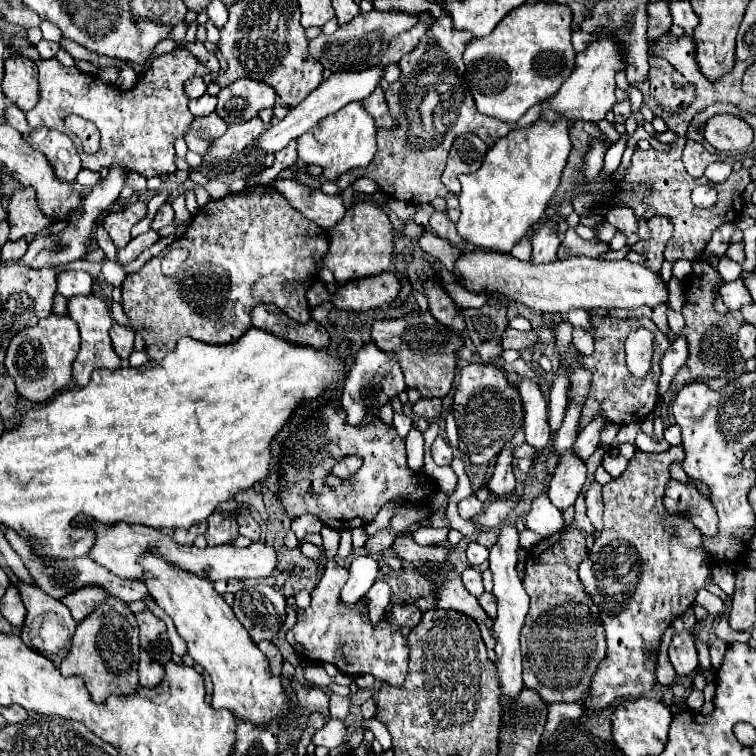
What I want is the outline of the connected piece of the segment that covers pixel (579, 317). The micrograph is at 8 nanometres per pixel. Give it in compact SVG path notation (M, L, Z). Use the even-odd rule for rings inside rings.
M569 310L567 312L567 322L573 324L573 328L583 328L583 330L591 330L589 324L589 314L585 310Z

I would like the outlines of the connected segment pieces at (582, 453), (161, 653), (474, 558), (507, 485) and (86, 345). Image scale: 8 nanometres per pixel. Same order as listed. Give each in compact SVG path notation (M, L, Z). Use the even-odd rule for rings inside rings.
M595 416L595 420L591 420L577 436L577 444L575 444L575 454L581 458L581 460L587 460L595 450L597 450L597 444L599 444L599 432L609 426L609 422L603 418L603 416Z
M143 610L137 616L137 624L139 624L139 644L145 652L149 652L149 656L153 656L153 660L157 660L159 664L165 664L171 660L173 652L171 652L171 644L167 638L167 630L165 630L165 622L159 620L151 610Z
M472 541L468 544L465 554L467 554L467 560L469 560L471 566L481 566L483 562L488 561L489 549L475 541Z
M519 430L519 434L509 442L505 444L505 448L501 450L501 454L497 456L497 466L495 466L495 472L491 476L491 480L487 482L489 490L495 494L495 496L507 496L509 492L515 490L515 476L513 476L513 470L511 470L511 462L513 462L513 454L511 454L511 448L513 446L519 446L525 442L525 436L523 436L523 430Z
M73 296L67 300L67 314L77 322L79 332L81 332L81 350L77 360L73 362L73 378L79 386L85 386L91 378L91 372L97 368L109 368L109 370L117 370L121 368L121 360L115 354L113 346L111 346L111 338L109 338L109 330L113 326L113 318L109 316L109 308L107 304L95 296Z

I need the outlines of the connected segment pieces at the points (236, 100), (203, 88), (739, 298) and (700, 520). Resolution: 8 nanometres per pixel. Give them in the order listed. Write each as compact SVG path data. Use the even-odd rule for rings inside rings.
M251 78L235 80L217 94L217 114L225 124L241 124L255 118L261 110L271 108L277 100L277 94L267 84L261 84Z
M191 78L185 83L184 90L189 99L197 99L207 92L207 84L203 78Z
M743 278L721 284L719 294L723 296L723 302L727 304L729 310L739 310L741 306L753 302L753 298L749 296L749 290L743 286Z
M669 480L669 488L665 488L665 500L663 500L667 512L689 516L693 526L701 530L701 534L715 536L717 534L717 512L711 504L711 500L701 494L695 486L677 480Z

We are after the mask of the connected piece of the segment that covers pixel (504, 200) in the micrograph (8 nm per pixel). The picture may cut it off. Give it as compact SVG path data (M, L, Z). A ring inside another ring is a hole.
M559 118L555 124L537 120L527 128L513 128L503 140L489 148L483 166L475 174L459 176L463 190L459 194L461 218L457 232L465 242L479 248L511 252L541 220L571 152L569 126L569 120Z

